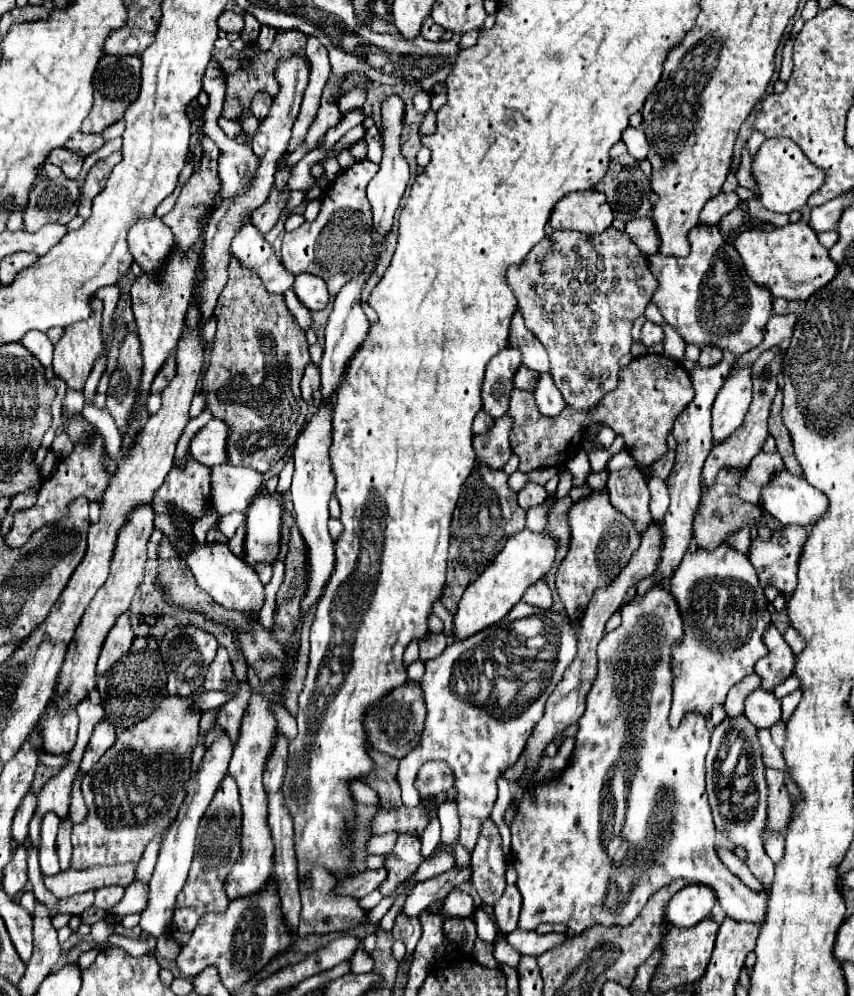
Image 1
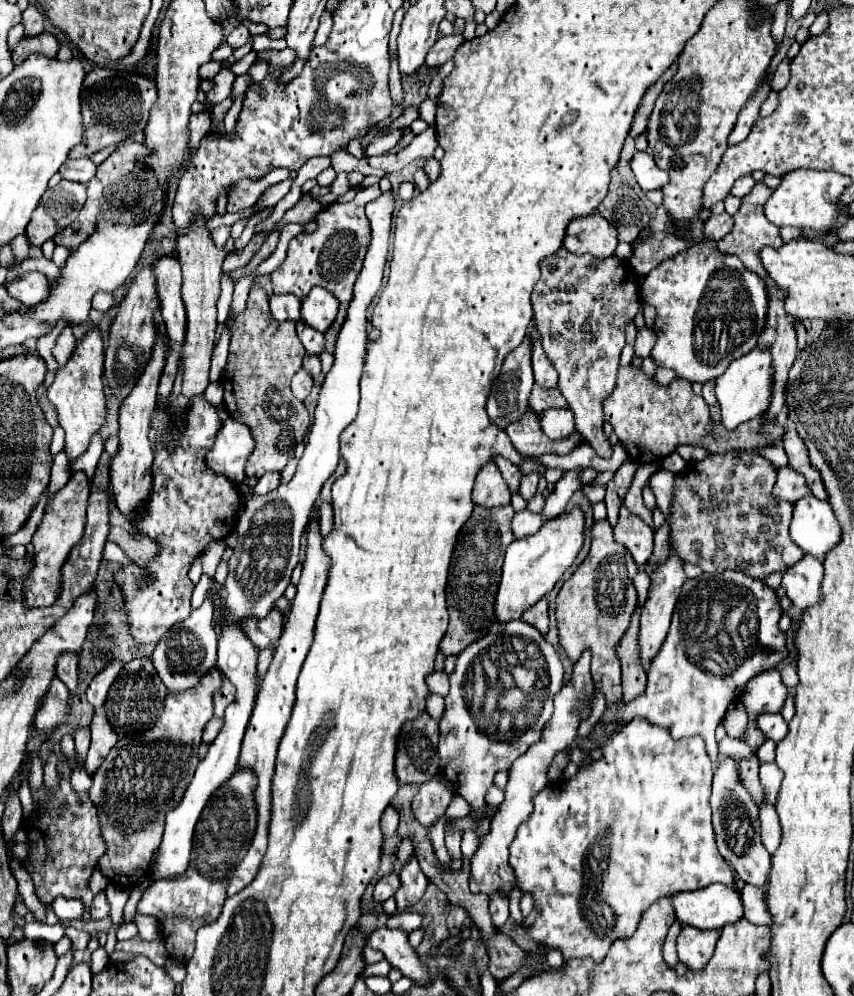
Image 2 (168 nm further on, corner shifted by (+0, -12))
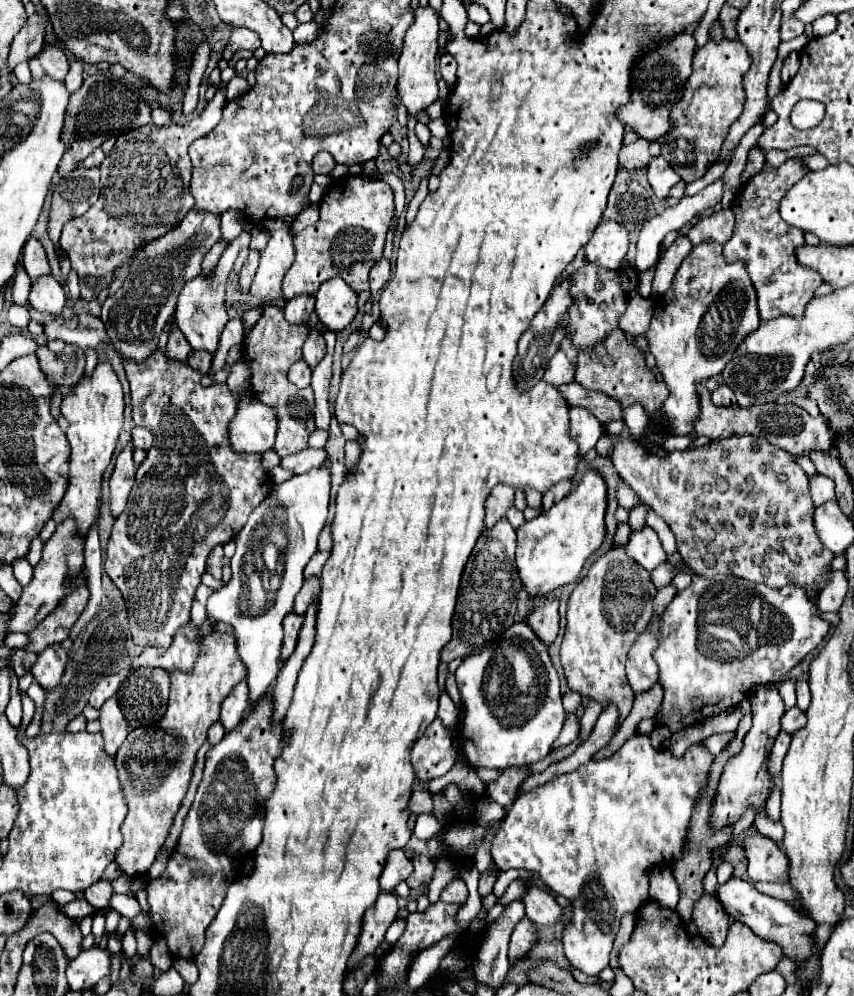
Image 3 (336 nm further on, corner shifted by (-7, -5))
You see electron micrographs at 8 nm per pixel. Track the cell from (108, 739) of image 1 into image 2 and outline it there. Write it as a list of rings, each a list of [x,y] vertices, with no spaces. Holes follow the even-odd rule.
[[[97,710],[95,716],[93,716],[93,722],[91,722],[91,748],[89,748],[87,762],[85,762],[85,768],[87,768],[89,776],[95,774],[97,766],[101,766],[101,762],[105,760],[105,756],[109,754],[109,750],[115,744],[117,744],[115,730],[109,726],[109,722],[105,718],[105,712]]]

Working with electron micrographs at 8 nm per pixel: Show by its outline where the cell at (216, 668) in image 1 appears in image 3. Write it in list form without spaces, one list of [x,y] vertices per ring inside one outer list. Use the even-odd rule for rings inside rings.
[[[240,681],[232,693],[222,701],[222,715],[220,723],[226,731],[232,731],[244,717],[244,711],[248,709],[248,683]]]

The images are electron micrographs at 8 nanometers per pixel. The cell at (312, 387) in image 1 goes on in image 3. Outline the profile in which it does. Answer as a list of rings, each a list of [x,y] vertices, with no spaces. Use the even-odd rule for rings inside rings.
[[[306,361],[294,363],[294,365],[290,367],[290,371],[288,371],[288,379],[290,379],[296,387],[300,387],[300,389],[304,389],[304,387],[310,385],[310,375],[312,375],[312,369],[308,367]]]

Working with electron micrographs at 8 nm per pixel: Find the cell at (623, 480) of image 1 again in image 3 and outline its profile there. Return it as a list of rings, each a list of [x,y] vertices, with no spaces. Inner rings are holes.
[[[644,527],[642,531],[634,531],[630,535],[630,541],[626,545],[626,553],[636,559],[646,571],[654,571],[658,565],[666,563],[666,551],[660,547],[658,535],[650,529]]]

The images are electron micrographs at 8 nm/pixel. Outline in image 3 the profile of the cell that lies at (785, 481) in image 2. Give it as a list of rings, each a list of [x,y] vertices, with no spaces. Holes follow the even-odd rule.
[[[824,475],[810,477],[810,493],[812,493],[812,499],[816,505],[826,503],[826,501],[836,501],[834,483],[832,483],[832,479],[828,479]]]

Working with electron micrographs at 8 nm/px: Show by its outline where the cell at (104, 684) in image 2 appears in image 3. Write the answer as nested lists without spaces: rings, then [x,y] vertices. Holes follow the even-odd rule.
[[[108,675],[108,677],[100,679],[98,685],[94,687],[88,703],[90,703],[94,709],[100,709],[106,699],[110,699],[112,695],[116,695],[118,687],[120,687],[120,677],[118,677],[118,675]]]

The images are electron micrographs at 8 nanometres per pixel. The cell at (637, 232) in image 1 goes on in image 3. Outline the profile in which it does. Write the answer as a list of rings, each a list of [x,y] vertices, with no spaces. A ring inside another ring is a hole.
[[[722,209],[714,215],[698,221],[688,231],[688,239],[692,241],[692,245],[702,243],[702,241],[726,243],[732,237],[732,231],[734,231],[734,213],[732,213],[732,209]]]

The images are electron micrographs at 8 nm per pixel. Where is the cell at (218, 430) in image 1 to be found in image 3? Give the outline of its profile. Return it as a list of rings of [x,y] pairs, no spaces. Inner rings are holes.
[[[258,399],[240,401],[238,413],[232,419],[228,431],[232,447],[238,453],[264,453],[274,445],[278,429],[276,411]]]

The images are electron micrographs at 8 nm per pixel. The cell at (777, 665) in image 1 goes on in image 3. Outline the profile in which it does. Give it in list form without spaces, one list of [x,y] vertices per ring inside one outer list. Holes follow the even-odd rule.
[[[756,687],[752,691],[752,715],[754,723],[752,729],[744,737],[744,745],[738,755],[728,759],[720,783],[716,789],[716,799],[712,805],[712,815],[710,815],[710,829],[720,831],[724,827],[734,825],[736,821],[742,819],[748,807],[752,807],[756,813],[766,805],[772,789],[774,789],[774,775],[768,773],[768,755],[774,745],[776,735],[780,733],[780,717],[784,715],[784,703],[778,695],[778,689],[772,687]]]

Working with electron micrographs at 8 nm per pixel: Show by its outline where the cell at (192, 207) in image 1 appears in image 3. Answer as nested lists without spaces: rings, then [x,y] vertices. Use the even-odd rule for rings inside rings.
[[[192,351],[192,355],[188,355],[188,363],[202,371],[204,375],[210,373],[210,367],[212,367],[212,355],[208,351]]]

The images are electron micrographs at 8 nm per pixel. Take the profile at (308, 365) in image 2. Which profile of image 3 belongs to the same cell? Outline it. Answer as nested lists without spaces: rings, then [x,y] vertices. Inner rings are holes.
[[[312,331],[304,343],[304,361],[310,367],[316,367],[326,355],[326,343],[324,337],[318,331]]]

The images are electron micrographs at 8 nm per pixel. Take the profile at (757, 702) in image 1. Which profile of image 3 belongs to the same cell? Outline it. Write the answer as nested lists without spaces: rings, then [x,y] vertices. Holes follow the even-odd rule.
[[[798,707],[788,709],[788,711],[784,713],[784,717],[782,717],[782,729],[788,731],[788,733],[798,731],[800,727],[804,727],[804,723],[806,723],[806,713],[800,711]]]

